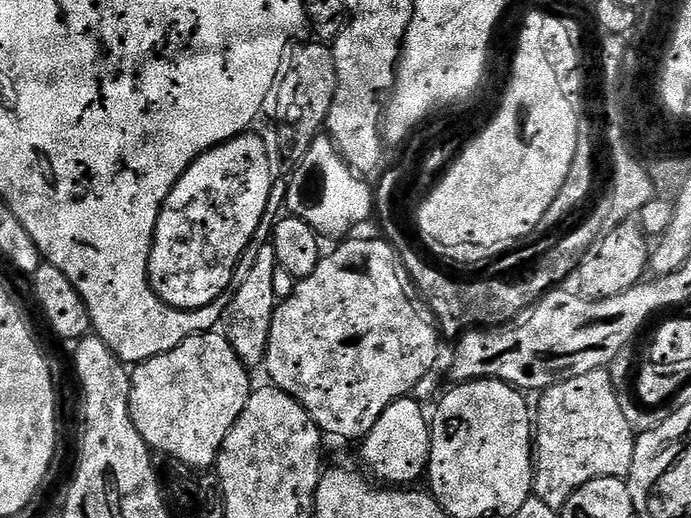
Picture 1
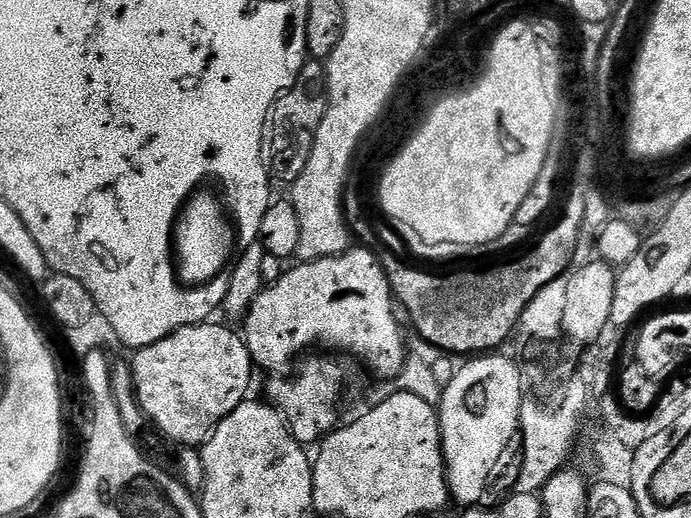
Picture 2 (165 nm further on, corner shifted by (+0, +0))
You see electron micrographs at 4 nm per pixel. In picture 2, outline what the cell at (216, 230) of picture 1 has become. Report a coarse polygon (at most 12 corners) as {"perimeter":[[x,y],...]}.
{"perimeter":[[189,199],[173,231],[185,287],[225,268],[234,232],[221,201]]}

